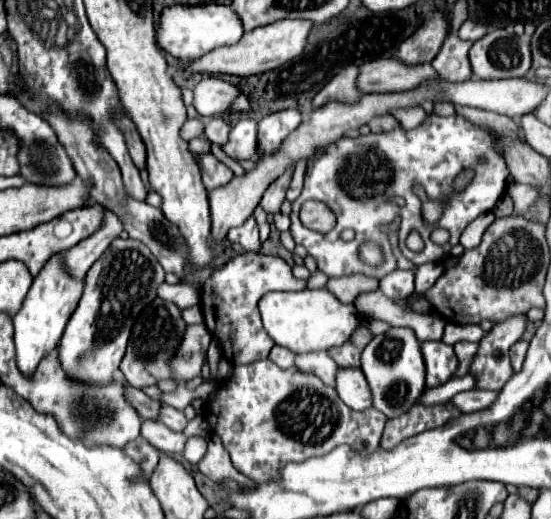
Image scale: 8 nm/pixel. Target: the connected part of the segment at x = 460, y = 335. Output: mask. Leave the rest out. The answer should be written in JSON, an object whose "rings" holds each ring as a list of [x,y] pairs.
{"rings":[[[448,323],[442,341],[448,345],[454,345],[456,341],[480,341],[480,337],[484,335],[484,331],[478,325],[456,325],[456,323]]]}

